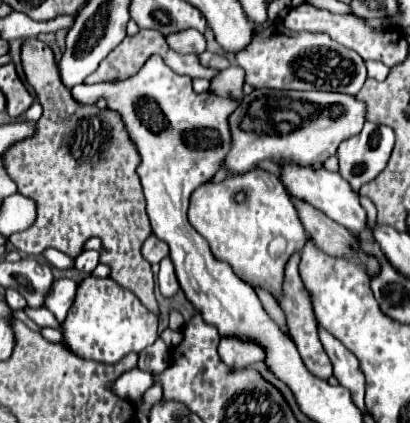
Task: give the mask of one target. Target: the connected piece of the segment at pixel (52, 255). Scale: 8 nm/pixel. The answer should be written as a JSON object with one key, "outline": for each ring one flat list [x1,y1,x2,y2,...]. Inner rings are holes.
{"outline":[[46,250,46,252,44,252,44,258,46,258,52,266,56,266,56,268,60,268,60,270,68,270,68,268,74,266,74,260,68,258,66,254,58,252,58,250]]}

